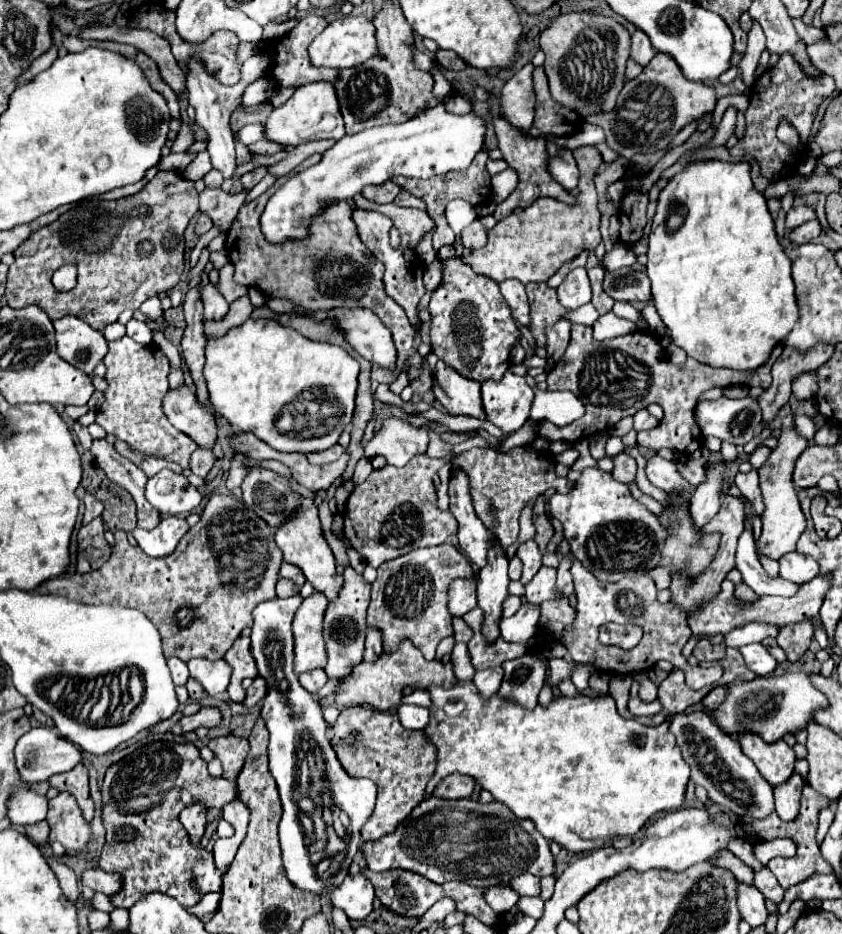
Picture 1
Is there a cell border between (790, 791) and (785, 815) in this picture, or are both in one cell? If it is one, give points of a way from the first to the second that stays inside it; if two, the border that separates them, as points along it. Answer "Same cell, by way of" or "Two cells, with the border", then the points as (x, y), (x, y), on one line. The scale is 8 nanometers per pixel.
Same cell, by way of (785, 803)

